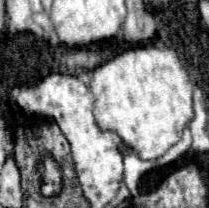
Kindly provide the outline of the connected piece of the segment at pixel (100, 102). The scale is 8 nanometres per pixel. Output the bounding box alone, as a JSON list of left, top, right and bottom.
[91,43,193,159]

